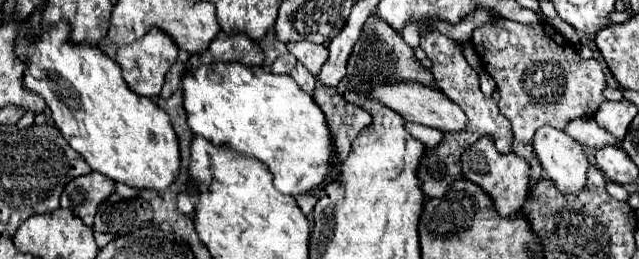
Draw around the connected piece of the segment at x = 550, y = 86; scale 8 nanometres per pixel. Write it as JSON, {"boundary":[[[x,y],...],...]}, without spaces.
{"boundary":[[[495,17],[493,23],[485,23],[481,29],[476,29],[472,34],[471,43],[479,57],[483,59],[485,71],[495,79],[499,91],[501,91],[501,101],[499,109],[501,113],[511,121],[513,125],[513,143],[511,151],[519,157],[523,157],[531,171],[529,171],[529,197],[537,181],[541,181],[543,171],[541,163],[537,163],[537,155],[533,155],[533,135],[539,127],[543,125],[553,125],[555,129],[563,131],[565,125],[571,119],[577,119],[581,115],[593,115],[597,107],[605,101],[603,89],[607,87],[605,83],[605,73],[599,61],[595,59],[581,59],[577,53],[577,47],[571,45],[557,29],[553,29],[549,23],[537,23],[537,25],[521,25],[515,21],[509,21],[505,17]]]}

